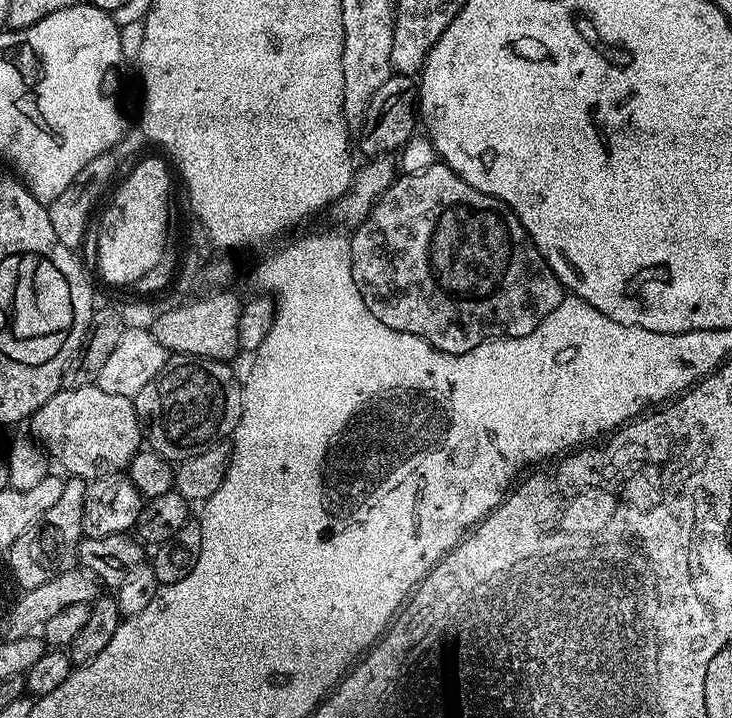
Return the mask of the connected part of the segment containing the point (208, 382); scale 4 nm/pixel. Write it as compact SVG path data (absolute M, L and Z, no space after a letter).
M169 355L154 382L142 386L134 398L147 447L170 461L183 462L227 441L242 414L244 393L241 377L232 373L232 366L222 360L206 360L203 356Z

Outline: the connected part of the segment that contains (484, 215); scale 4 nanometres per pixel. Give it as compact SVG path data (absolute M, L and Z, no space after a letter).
M437 162L422 170L422 174L401 175L393 180L384 193L380 195L380 200L370 210L370 214L355 229L356 233L351 233L352 241L352 277L362 294L362 302L378 318L378 322L386 322L390 330L398 330L406 334L414 334L418 338L431 344L437 352L449 352L450 354L462 354L463 352L473 352L479 344L483 344L493 338L507 338L509 336L525 336L535 330L562 302L566 295L566 289L561 284L560 279L550 270L550 266L542 258L542 254L534 246L534 242L528 237L528 231L522 226L522 222L511 210L496 196L482 194L482 190L474 190L470 182L466 182L454 170L450 170L443 162Z

